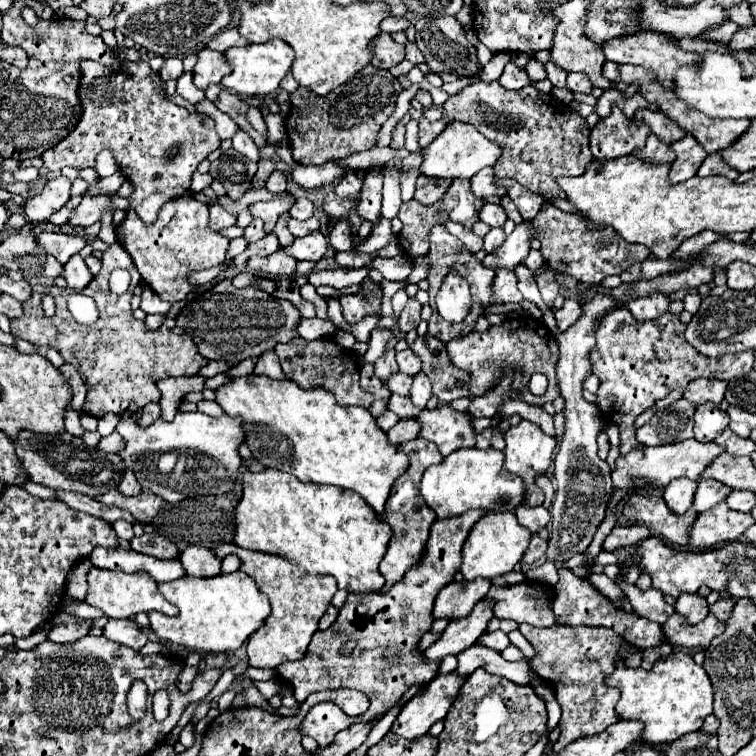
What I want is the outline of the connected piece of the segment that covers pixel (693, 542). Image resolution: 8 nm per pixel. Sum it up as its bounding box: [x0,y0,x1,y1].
[688,502,754,548]

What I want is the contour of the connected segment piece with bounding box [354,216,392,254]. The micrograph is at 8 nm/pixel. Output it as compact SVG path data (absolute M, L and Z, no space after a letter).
M382 216L382 218L378 220L378 224L372 228L370 236L368 236L362 244L358 244L358 246L354 248L354 252L356 252L356 254L364 254L364 252L378 252L378 250L380 250L380 248L384 248L390 240L392 240L390 220Z

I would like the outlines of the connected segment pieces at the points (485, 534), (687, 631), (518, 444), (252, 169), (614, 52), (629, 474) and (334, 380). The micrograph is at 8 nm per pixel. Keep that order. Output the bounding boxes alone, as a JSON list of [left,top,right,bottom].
[[460,512,530,580],[662,614,724,648],[504,420,556,486],[210,152,258,200],[600,32,698,88],[612,440,722,490],[274,338,372,408]]

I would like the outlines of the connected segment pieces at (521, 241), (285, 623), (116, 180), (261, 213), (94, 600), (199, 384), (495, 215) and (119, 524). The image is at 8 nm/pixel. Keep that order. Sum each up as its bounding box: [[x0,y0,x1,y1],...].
[[482,222,534,270],[210,544,338,668],[100,172,126,196],[248,198,292,232],[84,566,178,618],[156,376,204,420],[480,202,506,226],[112,520,134,542]]

